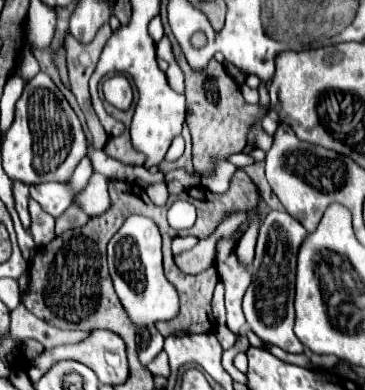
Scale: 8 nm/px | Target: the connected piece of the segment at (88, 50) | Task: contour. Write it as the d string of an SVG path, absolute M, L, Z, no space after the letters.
M66 31L64 36L64 45L66 45L66 57L68 57L68 75L70 75L70 85L72 93L78 99L80 109L84 115L94 113L90 93L88 93L88 79L96 69L98 57L104 49L104 45L82 45Z

